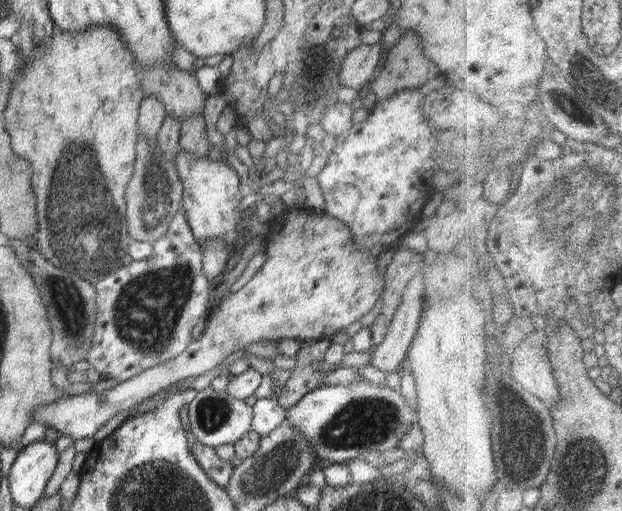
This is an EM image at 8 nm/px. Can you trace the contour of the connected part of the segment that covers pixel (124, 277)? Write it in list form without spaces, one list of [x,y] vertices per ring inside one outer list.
[[[180,208],[171,220],[168,231],[153,245],[151,258],[133,261],[127,266],[119,265],[100,281],[93,283],[97,291],[98,313],[95,317],[91,349],[87,351],[85,359],[101,374],[102,381],[118,379],[125,382],[159,363],[175,359],[194,340],[191,336],[193,327],[199,323],[201,317],[208,316],[212,307],[214,288],[212,282],[202,273],[201,247],[191,226],[187,224],[185,208]]]

